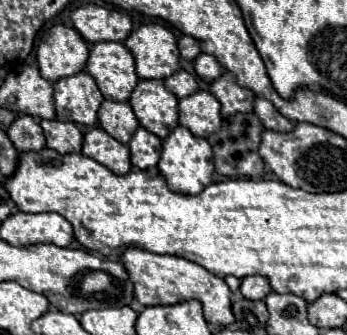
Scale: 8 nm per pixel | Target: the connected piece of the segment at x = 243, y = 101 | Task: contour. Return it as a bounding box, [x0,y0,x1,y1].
[209,72,255,116]

